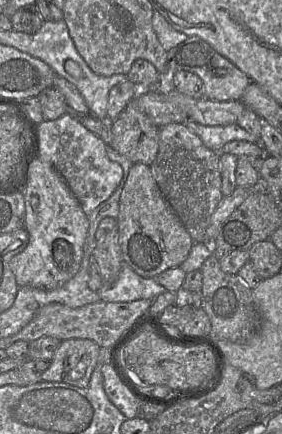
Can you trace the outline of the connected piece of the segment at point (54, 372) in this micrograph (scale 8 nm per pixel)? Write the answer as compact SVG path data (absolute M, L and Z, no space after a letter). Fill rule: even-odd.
M81 338L61 340L49 367L42 373L41 380L85 387L100 355L101 348L92 340Z

